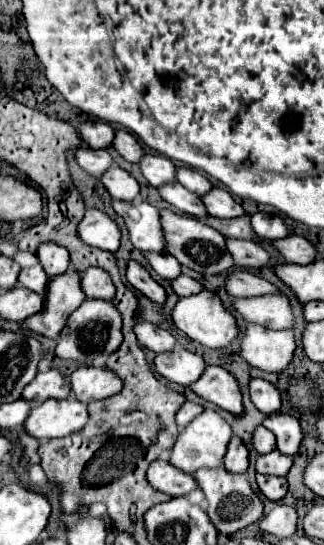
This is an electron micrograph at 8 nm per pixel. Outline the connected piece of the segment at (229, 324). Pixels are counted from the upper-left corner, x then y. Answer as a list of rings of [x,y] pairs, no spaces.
[[[201,290],[199,294],[179,298],[173,312],[171,312],[171,318],[173,318],[175,328],[179,328],[191,340],[195,340],[207,348],[225,348],[231,344],[231,340],[235,340],[239,336],[233,316],[223,308],[219,296],[209,290]]]

